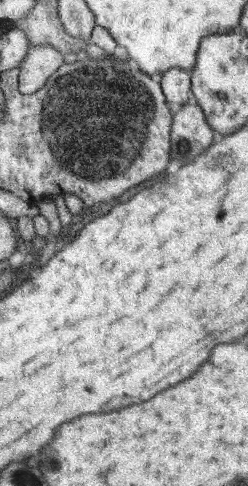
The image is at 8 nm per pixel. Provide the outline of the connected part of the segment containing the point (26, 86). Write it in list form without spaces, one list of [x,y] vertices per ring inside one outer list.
[[[52,45],[30,47],[20,65],[18,89],[28,95],[43,88],[48,78],[64,63],[63,57]]]

